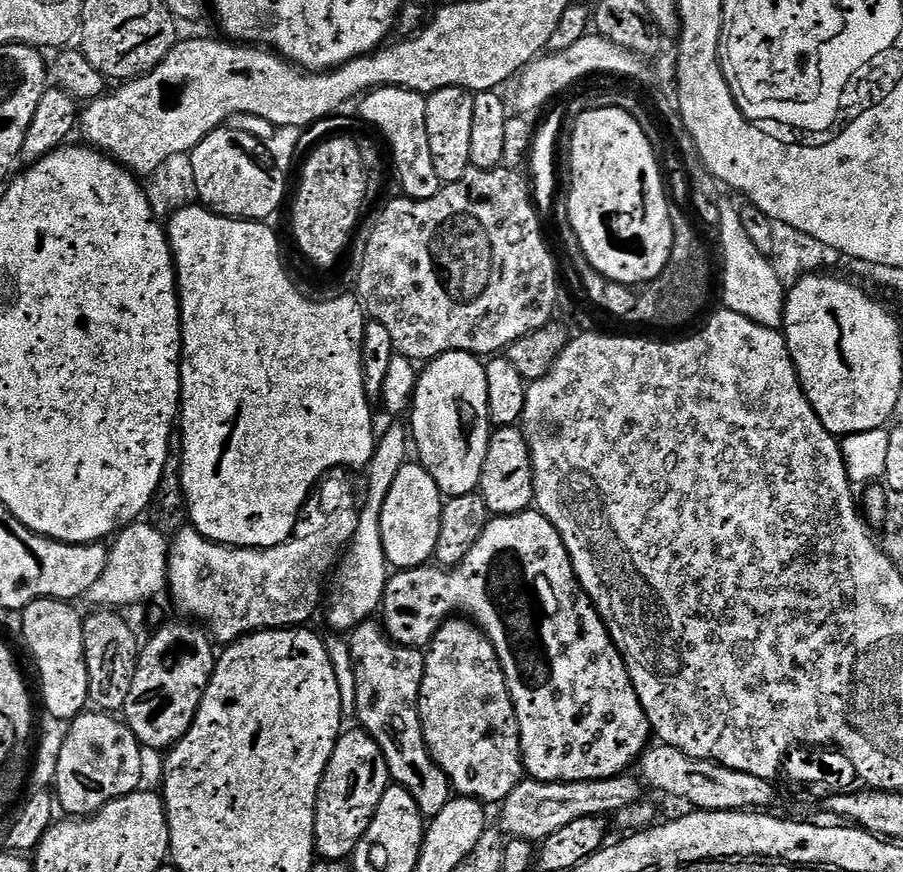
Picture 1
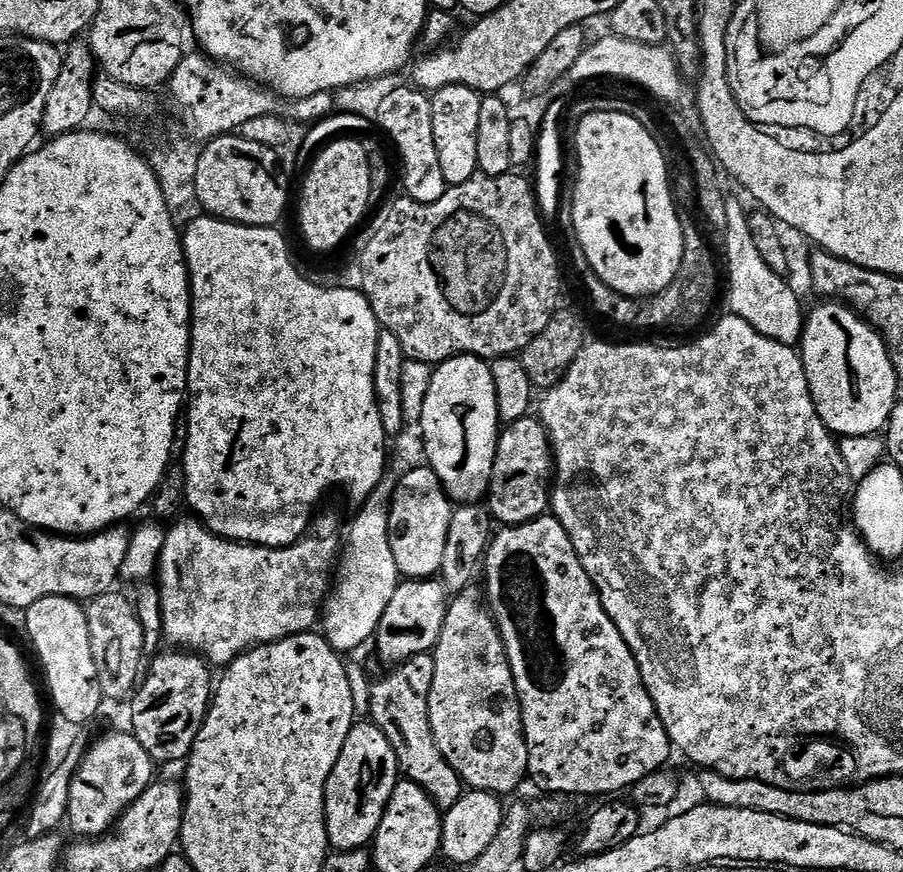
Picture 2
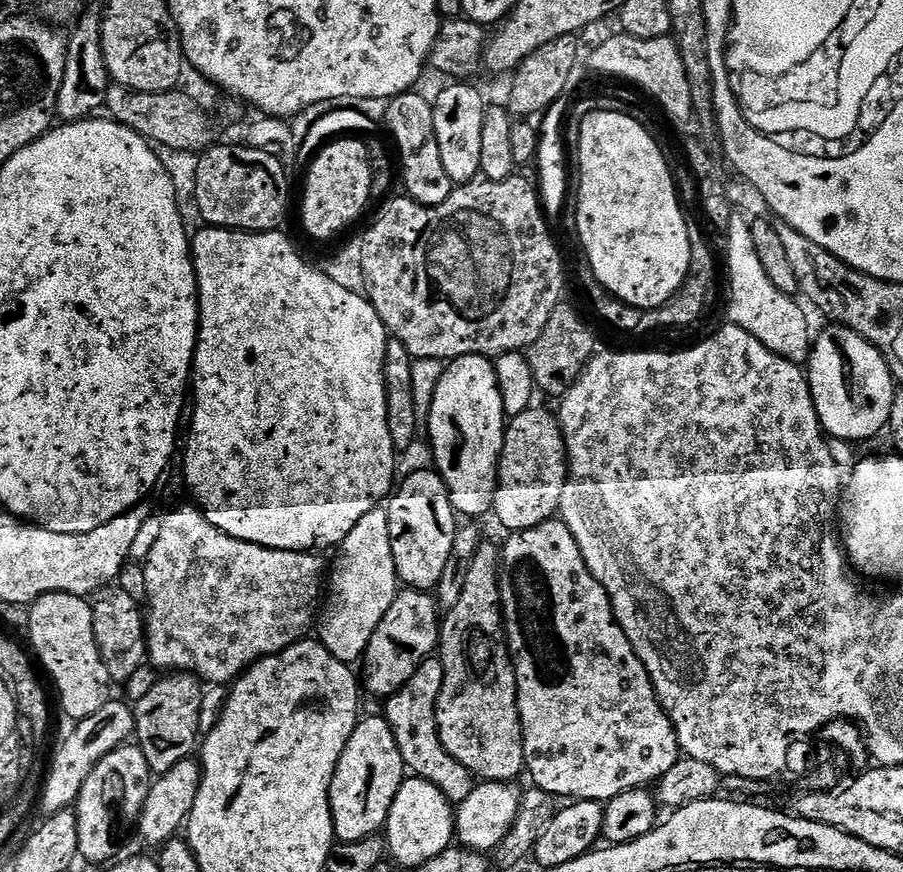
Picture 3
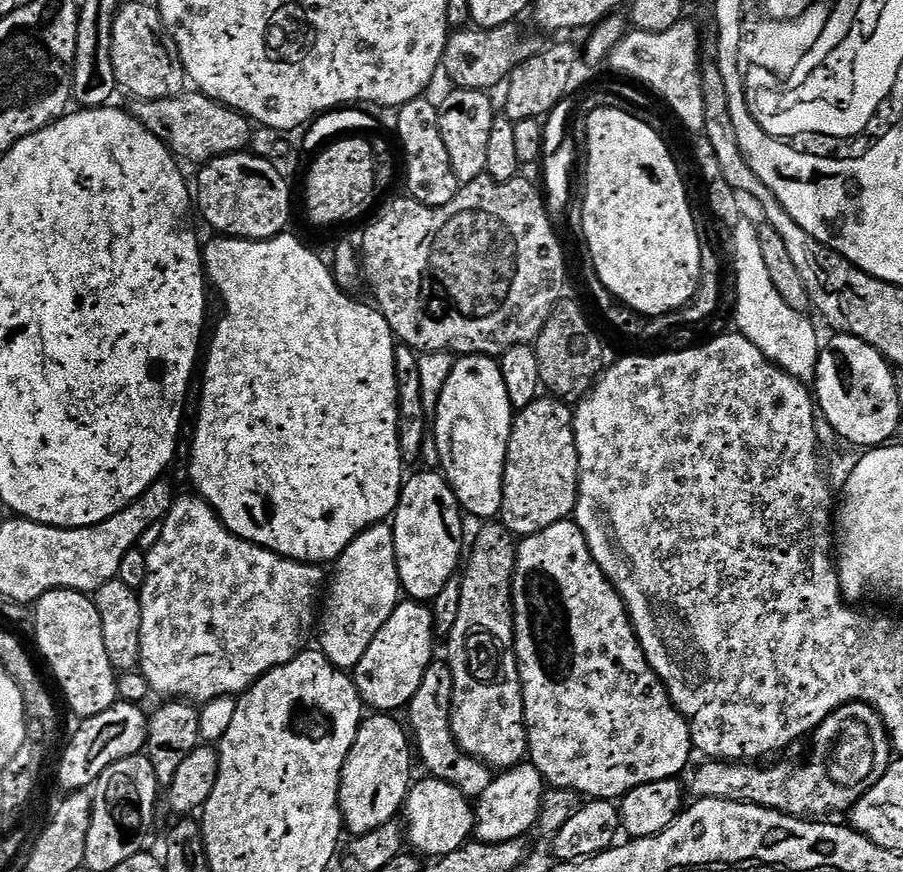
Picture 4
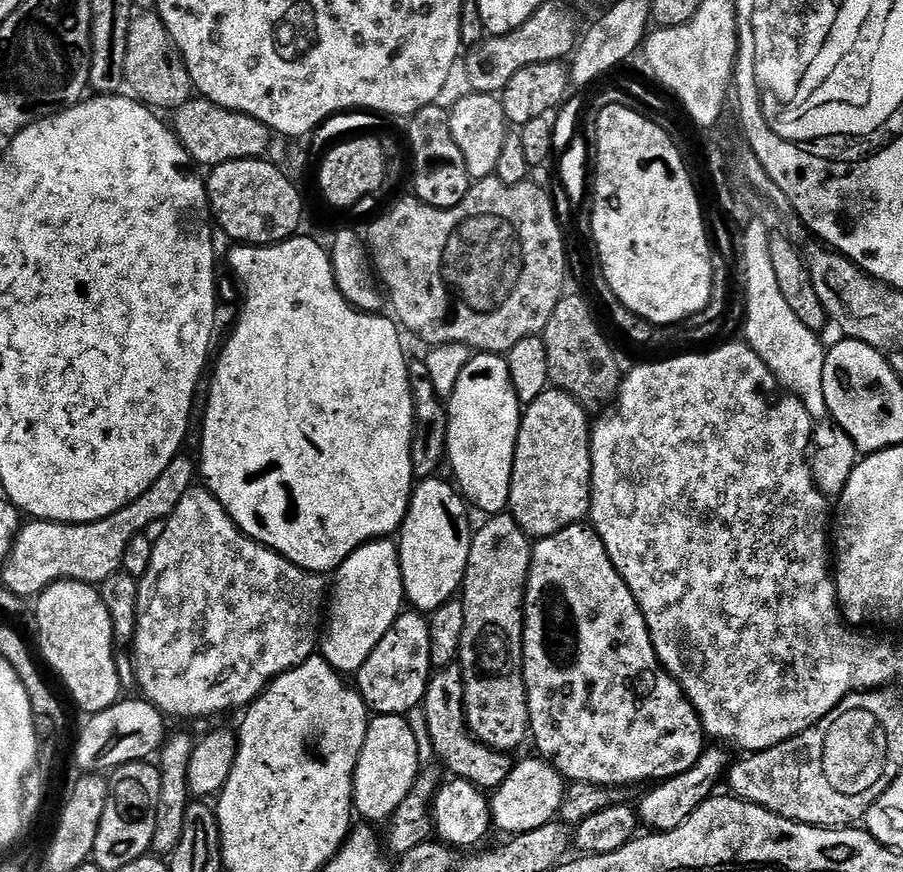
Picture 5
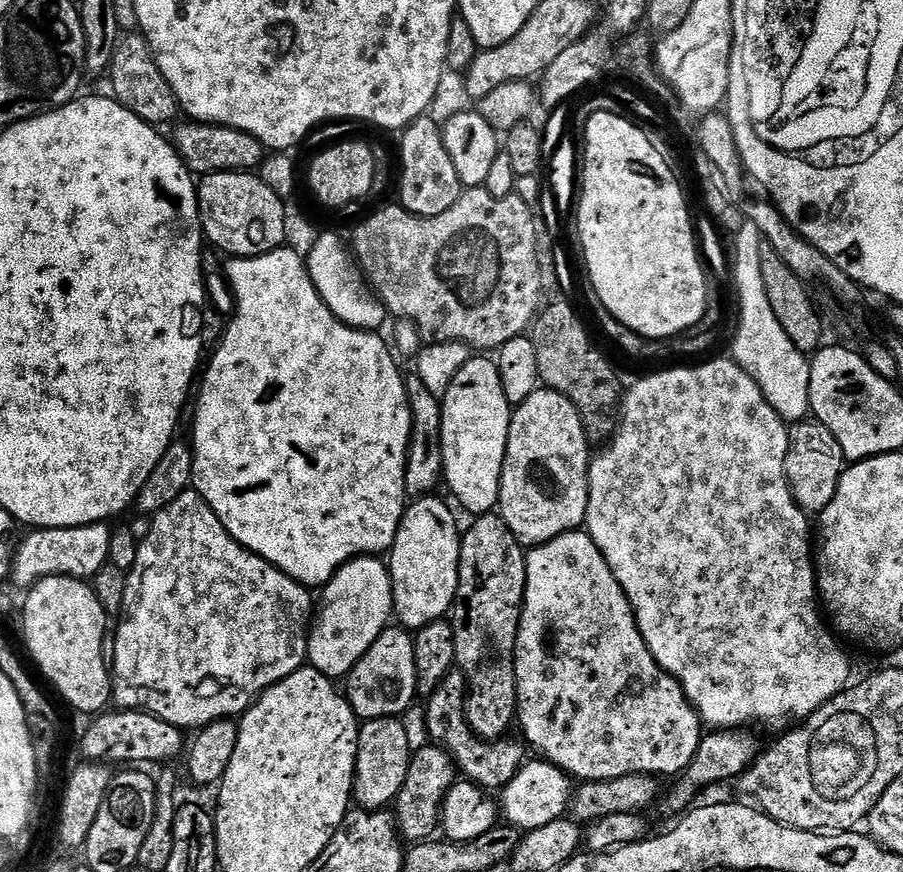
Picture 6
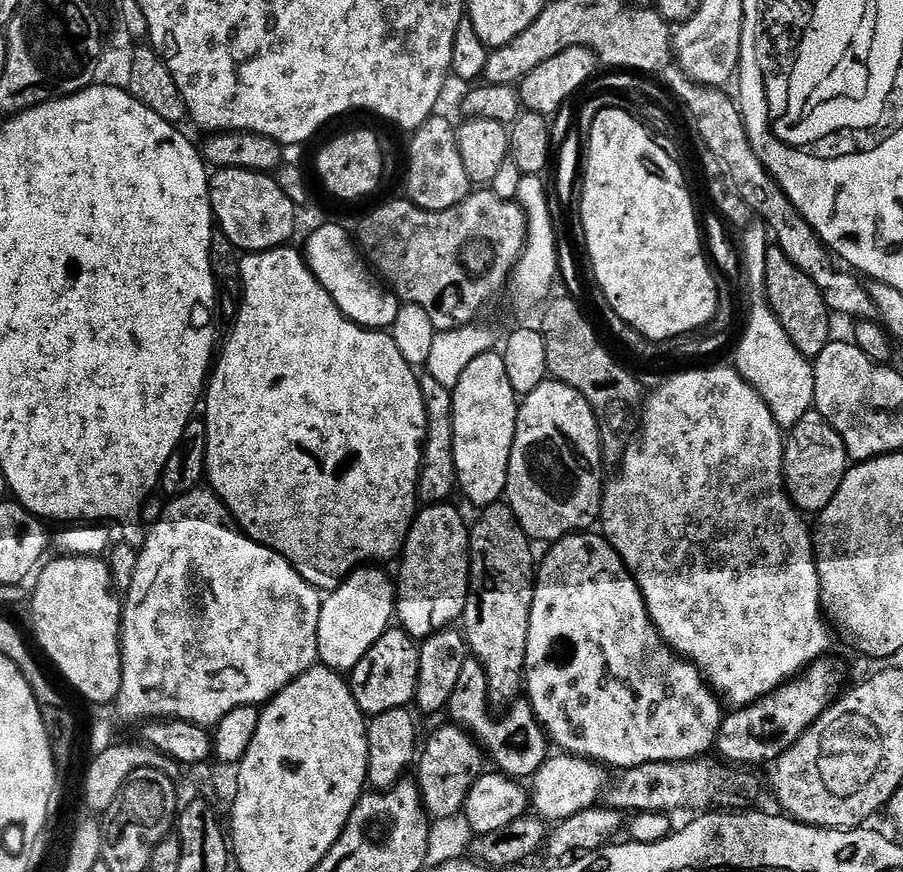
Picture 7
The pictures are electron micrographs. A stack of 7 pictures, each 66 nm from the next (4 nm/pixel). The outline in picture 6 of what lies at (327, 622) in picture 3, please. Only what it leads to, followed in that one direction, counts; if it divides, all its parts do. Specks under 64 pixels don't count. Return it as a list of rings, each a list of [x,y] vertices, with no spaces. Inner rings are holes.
[[[356,557],[337,569],[325,583],[324,606],[309,631],[309,665],[329,679],[347,677],[378,639],[376,633],[375,557]]]

